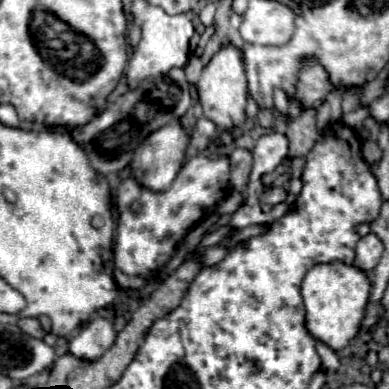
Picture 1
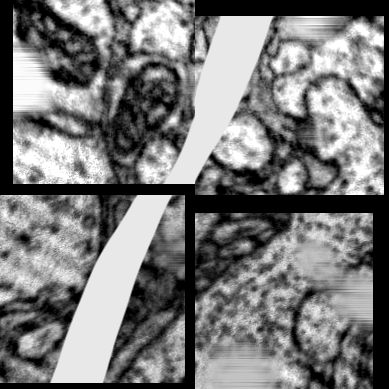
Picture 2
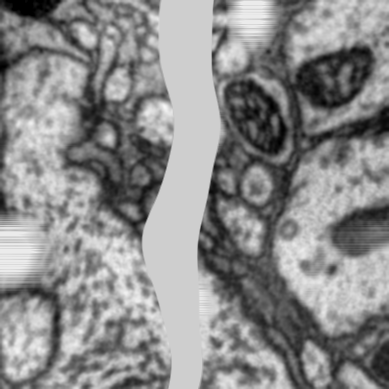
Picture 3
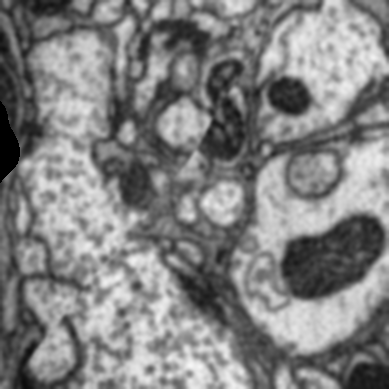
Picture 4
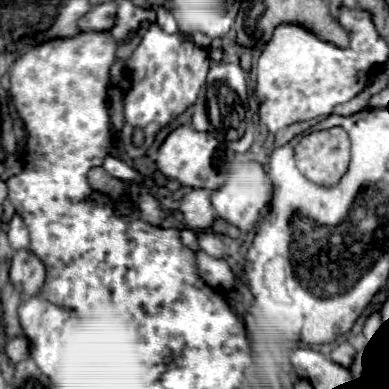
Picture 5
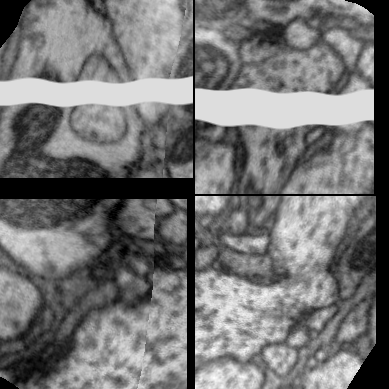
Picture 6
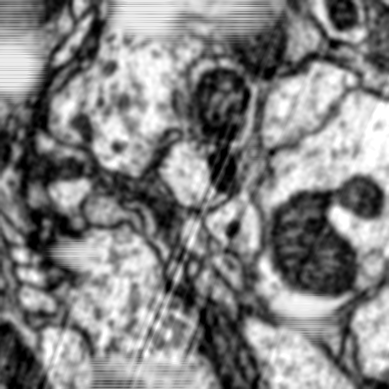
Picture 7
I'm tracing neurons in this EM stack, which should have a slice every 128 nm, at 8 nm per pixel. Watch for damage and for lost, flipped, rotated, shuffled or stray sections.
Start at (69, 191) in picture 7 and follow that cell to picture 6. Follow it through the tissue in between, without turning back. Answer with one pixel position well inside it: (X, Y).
(242, 244)

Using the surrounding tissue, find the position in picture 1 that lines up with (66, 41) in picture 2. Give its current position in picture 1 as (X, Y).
(84, 59)

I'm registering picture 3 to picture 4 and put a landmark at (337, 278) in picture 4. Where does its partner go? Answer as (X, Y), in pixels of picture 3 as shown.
(368, 248)

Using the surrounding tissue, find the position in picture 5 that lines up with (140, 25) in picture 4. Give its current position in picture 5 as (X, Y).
(142, 41)

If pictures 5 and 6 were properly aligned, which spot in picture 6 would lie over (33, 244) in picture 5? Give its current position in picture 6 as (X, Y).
(291, 330)

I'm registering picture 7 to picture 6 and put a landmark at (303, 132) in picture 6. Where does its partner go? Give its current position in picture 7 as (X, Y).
(112, 76)

